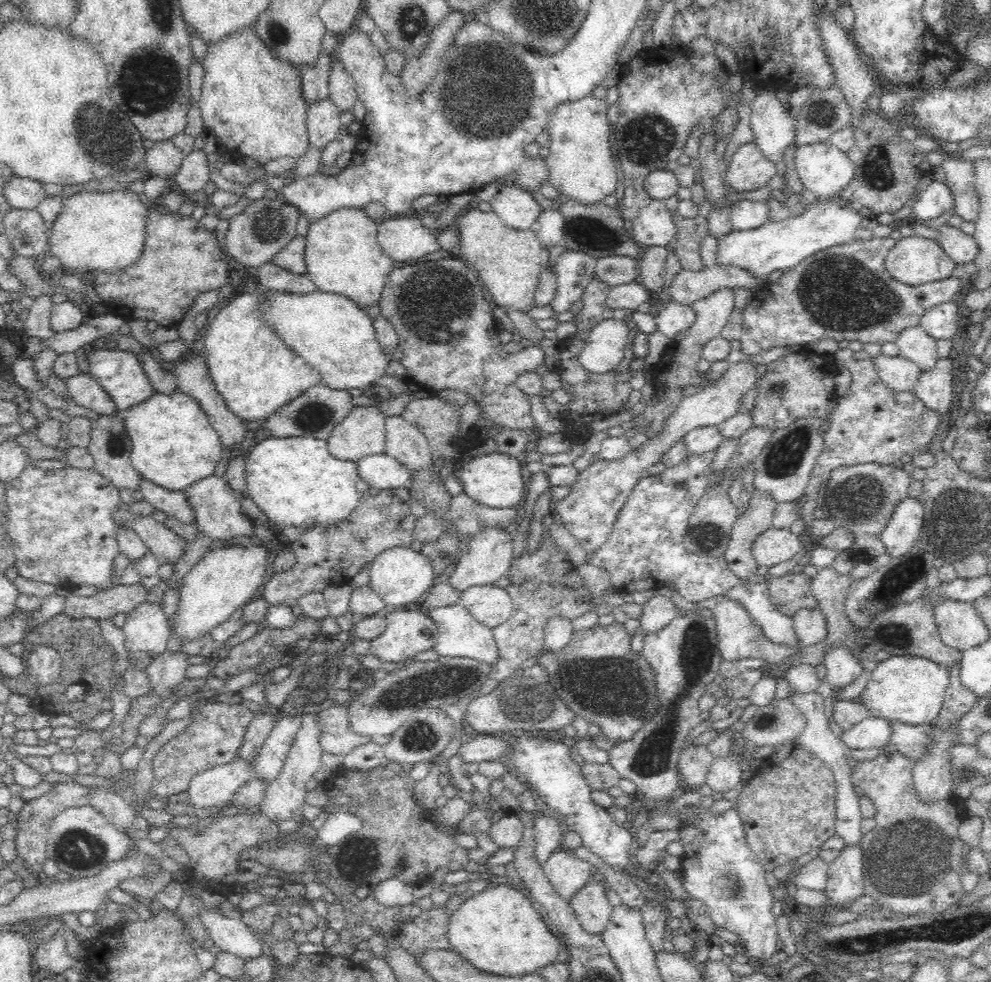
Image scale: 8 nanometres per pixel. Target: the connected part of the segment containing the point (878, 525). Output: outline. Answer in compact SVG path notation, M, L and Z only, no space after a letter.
M876 462L839 466L833 470L828 478L828 488L823 487L826 494L822 495L828 496L828 502L836 504L832 510L838 510L838 500L840 500L839 517L842 521L836 525L848 529L853 534L854 544L848 551L850 554L857 556L864 552L866 556L881 556L886 553L880 535L898 503L908 496L910 482L912 476L904 469Z

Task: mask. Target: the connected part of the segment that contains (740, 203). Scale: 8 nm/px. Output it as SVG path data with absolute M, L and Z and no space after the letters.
M742 198L736 201L729 212L731 228L734 231L752 230L766 224L769 207L763 201Z

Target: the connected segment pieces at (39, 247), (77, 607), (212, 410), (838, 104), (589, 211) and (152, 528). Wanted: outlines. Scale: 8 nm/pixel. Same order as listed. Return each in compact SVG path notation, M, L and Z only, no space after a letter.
M10 209L3 220L3 233L12 250L39 260L48 245L48 230L38 209Z
M140 582L133 585L116 585L89 597L78 596L72 591L65 594L63 613L81 619L93 618L99 622L116 614L129 613L146 603L148 590Z
M197 356L178 363L175 370L172 372L175 376L176 384L180 391L184 391L187 396L192 396L202 408L202 411L207 415L214 430L220 437L220 442L224 448L230 448L230 450L240 449L240 443L242 439L248 434L246 433L246 426L243 421L236 417L225 404L223 397L216 390L213 380L210 378L209 370L205 361L205 358Z
M838 87L813 89L795 119L797 147L827 141L829 136L849 126L851 110Z
M559 200L559 208L563 216L564 236L562 244L568 249L586 252L593 258L606 258L606 256L626 256L636 259L638 252L643 252L640 246L626 230L624 218L618 208L604 205L603 202L582 204L572 200Z
M124 505L113 512L112 518L117 526L123 524L133 528L144 541L147 550L160 560L161 564L175 564L182 558L188 557L188 544L164 523L154 519L152 515L132 515L130 505Z

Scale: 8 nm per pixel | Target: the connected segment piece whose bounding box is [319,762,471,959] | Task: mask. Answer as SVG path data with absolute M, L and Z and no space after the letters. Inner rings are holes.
M386 762L366 772L339 771L333 775L332 779L334 780L330 784L332 784L333 789L327 791L329 803L328 806L322 808L322 812L355 814L360 816L363 822L361 830L354 833L351 839L346 840L342 845L330 847L325 851L325 863L319 869L319 879L328 887L329 893L338 898L338 903L342 905L345 912L344 929L339 932L338 940L333 945L326 947L325 950L332 956L351 959L351 955L356 950L364 947L368 939L374 934L386 934L390 927L392 930L397 931L400 924L418 916L418 914L412 914L412 912L408 912L410 916L404 916L404 912L402 912L401 916L400 910L404 910L402 906L386 907L378 903L374 897L374 890L380 882L388 880L387 878L397 878L408 885L429 883L430 876L433 872L436 872L438 867L448 867L448 872L466 870L469 869L468 864L471 860L467 856L466 848L458 845L452 836L436 828L432 820L433 814L417 805L413 793L416 782L410 777L410 774L402 771L400 763ZM342 795L353 798L353 804L348 807L334 805L334 798ZM363 886L368 886L370 895L360 900L356 897L356 890Z

